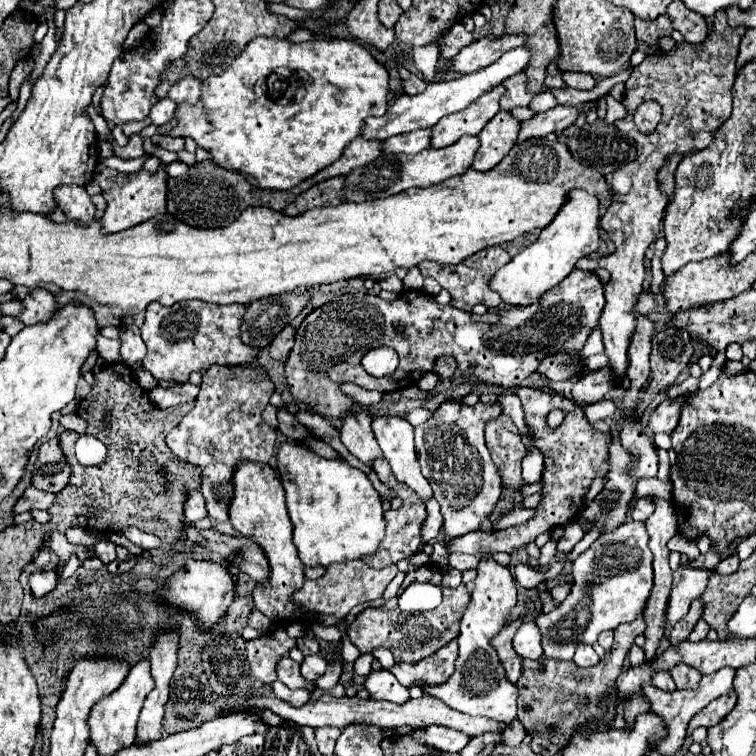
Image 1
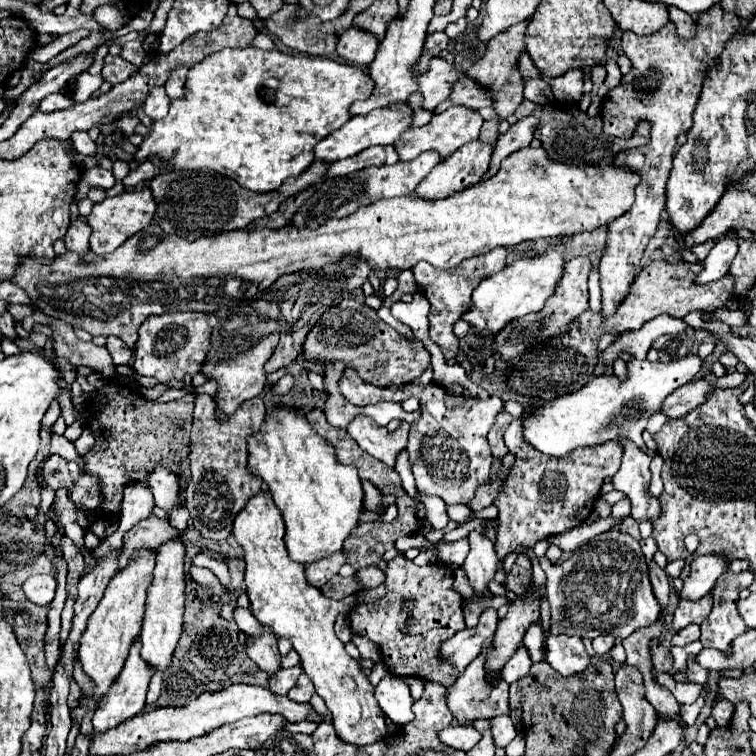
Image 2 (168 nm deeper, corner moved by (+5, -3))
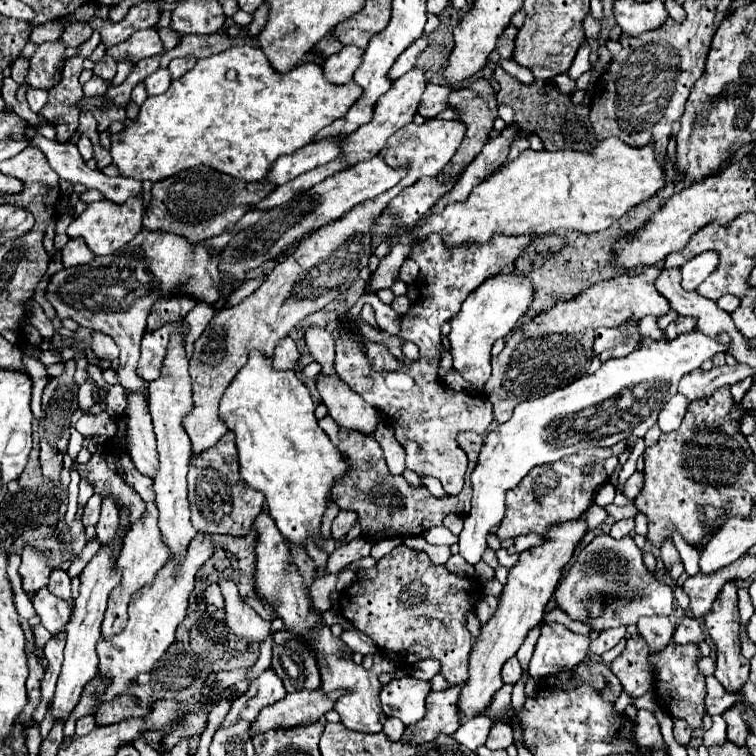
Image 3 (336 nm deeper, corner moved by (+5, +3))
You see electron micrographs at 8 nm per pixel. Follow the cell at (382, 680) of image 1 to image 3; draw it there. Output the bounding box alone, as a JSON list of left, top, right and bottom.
[381,675,429,725]

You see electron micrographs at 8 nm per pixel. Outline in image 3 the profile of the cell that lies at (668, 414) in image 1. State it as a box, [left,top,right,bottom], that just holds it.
[679,365,753,401]

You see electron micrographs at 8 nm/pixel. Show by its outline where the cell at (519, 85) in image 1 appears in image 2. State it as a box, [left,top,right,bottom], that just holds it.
[433,77,493,113]

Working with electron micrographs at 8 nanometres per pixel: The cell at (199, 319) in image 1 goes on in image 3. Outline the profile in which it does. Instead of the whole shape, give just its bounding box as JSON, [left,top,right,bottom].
[137,319,189,381]

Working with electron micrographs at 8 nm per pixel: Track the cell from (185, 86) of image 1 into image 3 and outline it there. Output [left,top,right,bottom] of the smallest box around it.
[169,59,197,81]

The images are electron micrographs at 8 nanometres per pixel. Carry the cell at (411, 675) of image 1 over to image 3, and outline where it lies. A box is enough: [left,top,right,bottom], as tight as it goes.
[475,595,499,625]

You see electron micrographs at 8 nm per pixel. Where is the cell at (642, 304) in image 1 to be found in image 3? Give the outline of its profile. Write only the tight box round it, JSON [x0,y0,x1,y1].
[485,265,671,425]

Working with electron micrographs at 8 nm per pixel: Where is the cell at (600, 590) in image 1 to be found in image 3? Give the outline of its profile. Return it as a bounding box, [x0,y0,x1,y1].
[553,533,673,631]

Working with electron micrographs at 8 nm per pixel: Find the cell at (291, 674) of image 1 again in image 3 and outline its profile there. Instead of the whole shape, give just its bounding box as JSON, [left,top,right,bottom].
[219,581,271,643]

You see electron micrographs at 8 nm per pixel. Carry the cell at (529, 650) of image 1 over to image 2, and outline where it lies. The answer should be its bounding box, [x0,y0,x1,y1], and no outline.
[501,647,531,685]

